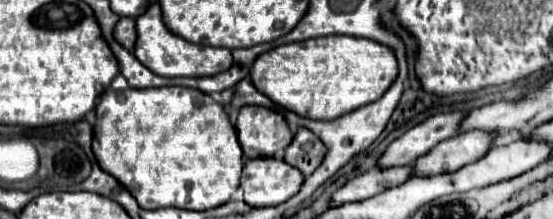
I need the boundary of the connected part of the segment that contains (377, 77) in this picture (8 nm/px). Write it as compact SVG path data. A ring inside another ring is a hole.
M316 37L300 43L274 47L256 57L250 67L250 81L274 103L300 117L338 119L354 107L380 99L398 75L394 51L370 39Z

